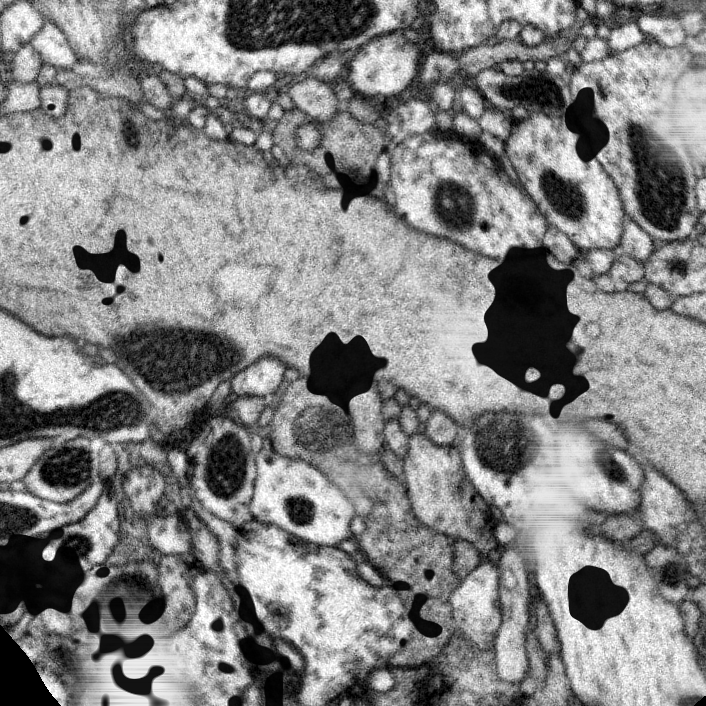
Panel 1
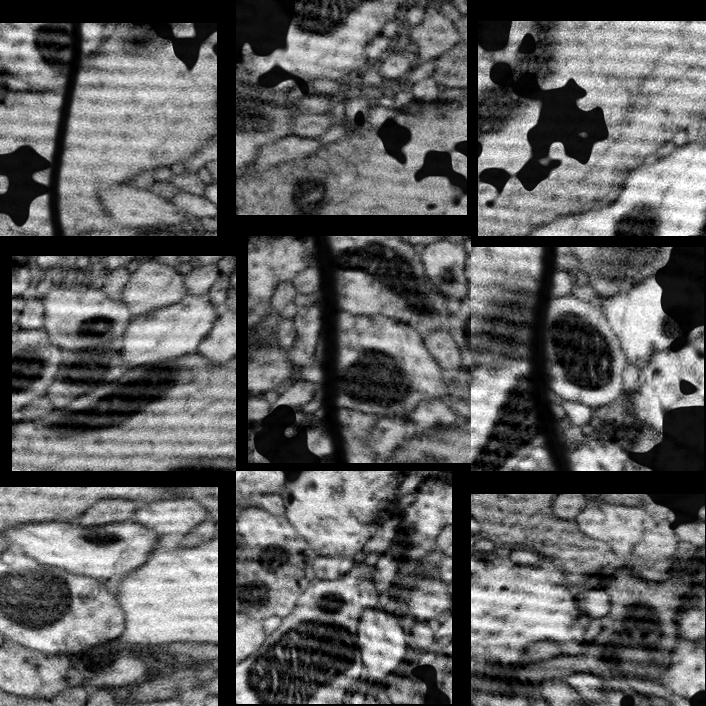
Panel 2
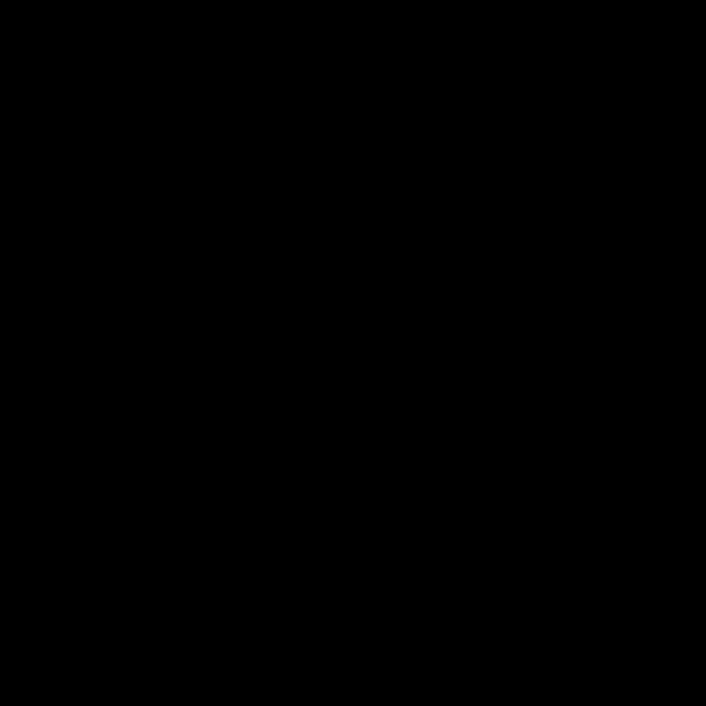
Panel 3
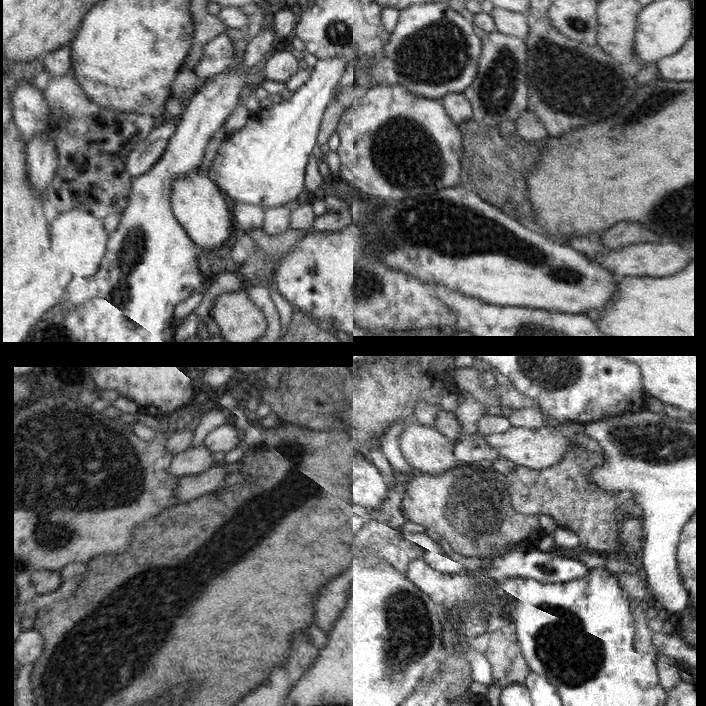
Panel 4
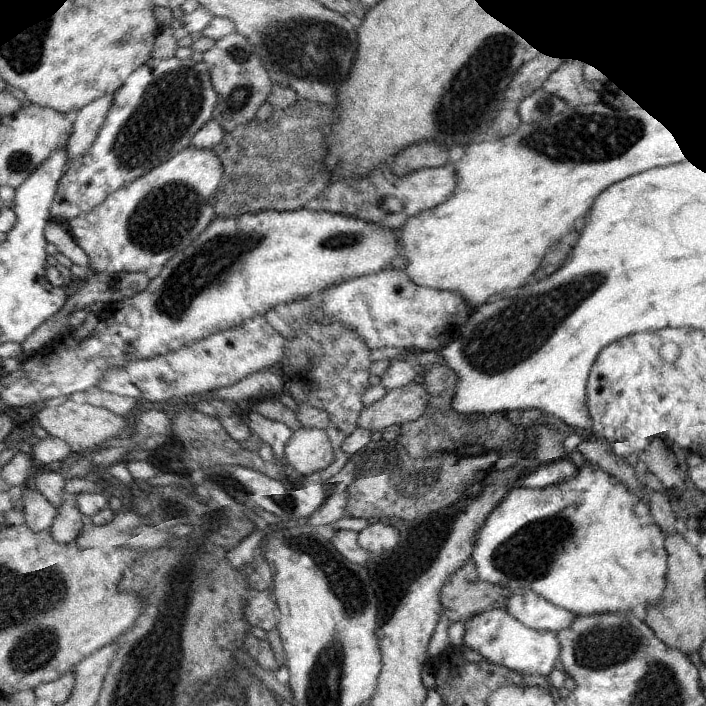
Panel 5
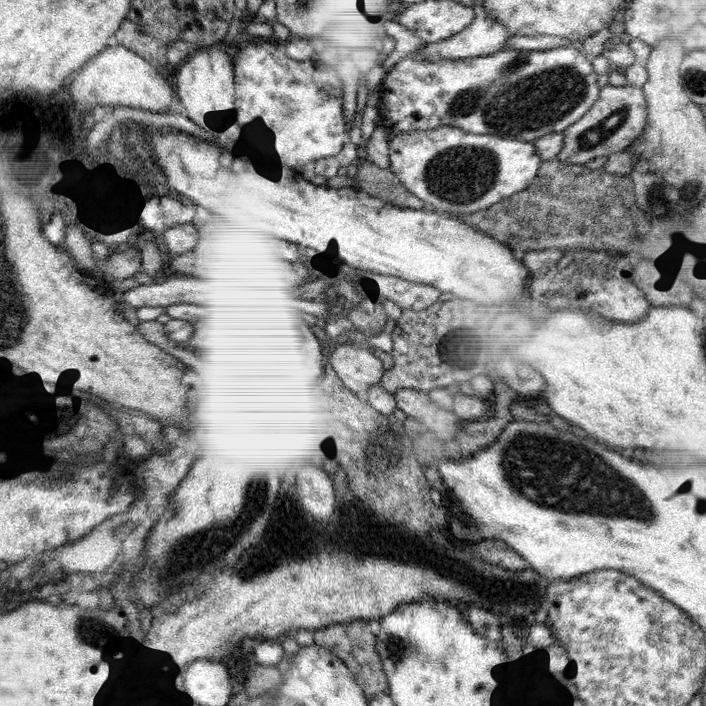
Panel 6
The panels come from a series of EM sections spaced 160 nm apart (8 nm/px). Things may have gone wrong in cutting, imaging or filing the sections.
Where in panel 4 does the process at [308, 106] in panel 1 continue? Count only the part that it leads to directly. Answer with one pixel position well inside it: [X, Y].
[239, 322]

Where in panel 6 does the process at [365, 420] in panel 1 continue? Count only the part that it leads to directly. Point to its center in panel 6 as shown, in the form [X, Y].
[358, 368]

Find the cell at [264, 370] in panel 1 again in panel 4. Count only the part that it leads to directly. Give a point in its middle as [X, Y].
[359, 483]

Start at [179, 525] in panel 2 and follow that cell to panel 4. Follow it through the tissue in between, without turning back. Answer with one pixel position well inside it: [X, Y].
[660, 260]

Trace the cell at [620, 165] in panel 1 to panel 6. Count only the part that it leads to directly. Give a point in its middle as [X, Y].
[438, 19]

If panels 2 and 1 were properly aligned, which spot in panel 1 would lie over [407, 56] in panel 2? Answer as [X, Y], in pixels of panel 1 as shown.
[280, 109]

